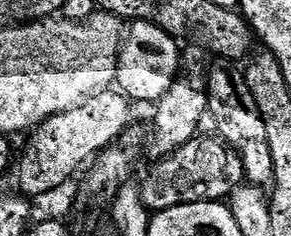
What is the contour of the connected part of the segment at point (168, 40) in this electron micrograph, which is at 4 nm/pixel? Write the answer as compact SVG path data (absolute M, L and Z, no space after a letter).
M135 20L123 40L118 57L117 86L121 94L133 102L157 103L172 89L182 65L181 44L168 31L163 31L153 20Z

